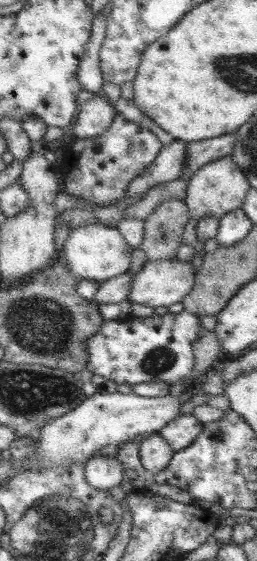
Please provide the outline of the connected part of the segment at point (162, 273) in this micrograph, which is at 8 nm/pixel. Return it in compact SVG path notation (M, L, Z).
M176 258L147 260L138 273L131 275L126 301L153 309L166 308L190 292L194 275L190 262Z

